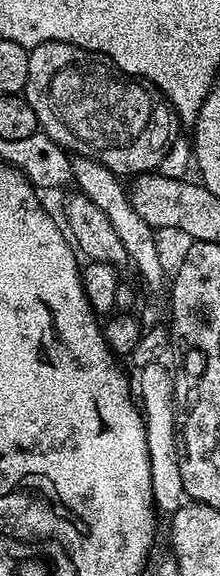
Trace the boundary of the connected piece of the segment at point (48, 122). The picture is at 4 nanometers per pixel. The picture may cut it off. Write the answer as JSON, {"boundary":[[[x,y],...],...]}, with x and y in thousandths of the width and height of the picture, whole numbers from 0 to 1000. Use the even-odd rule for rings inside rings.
{"boundary":[[[227,191],[168,193],[168,208],[195,229],[291,260],[336,262],[373,274],[436,278],[532,306],[568,306],[564,302],[623,306],[723,293],[736,274],[764,266],[768,253],[791,241],[791,231],[782,231],[791,205],[773,194],[768,198],[755,194],[755,191],[732,191],[695,201],[673,201],[673,215],[655,215],[655,222],[636,222],[636,229],[618,229],[618,236],[582,236],[582,243],[564,243],[564,250],[436,250],[436,243],[400,243],[400,236],[364,236],[364,229],[345,229],[345,222],[327,222],[327,215],[309,215],[309,208],[291,208],[291,201],[245,198]]]}

